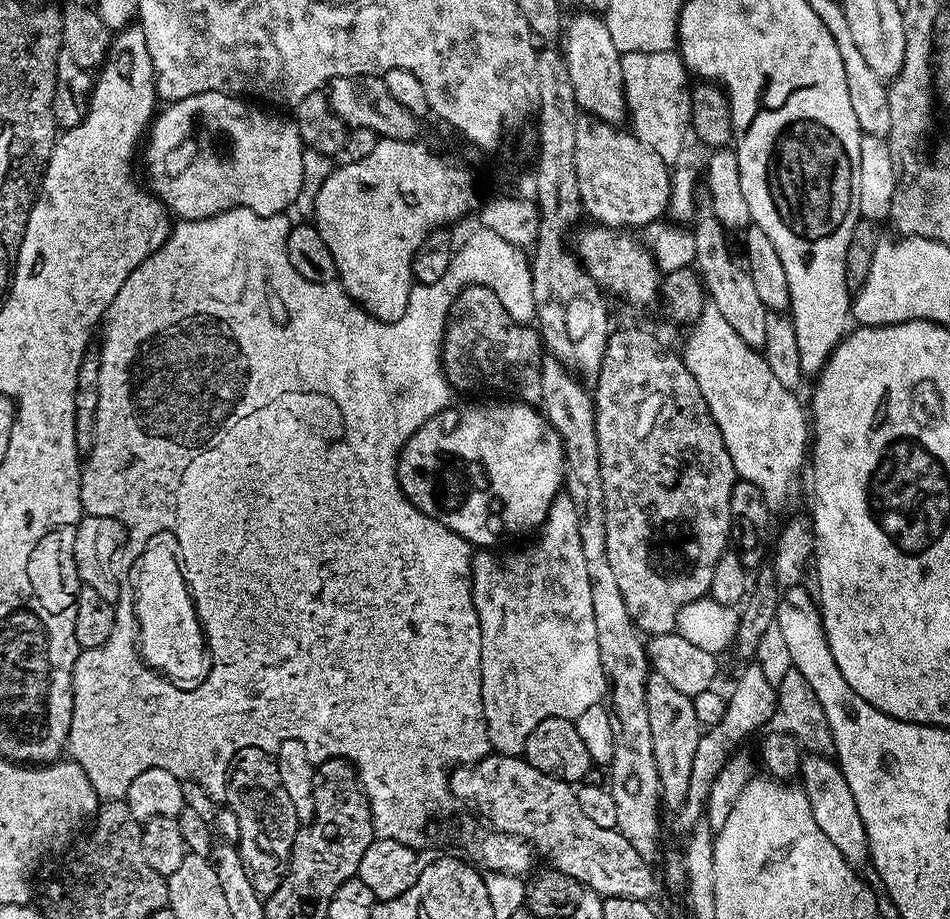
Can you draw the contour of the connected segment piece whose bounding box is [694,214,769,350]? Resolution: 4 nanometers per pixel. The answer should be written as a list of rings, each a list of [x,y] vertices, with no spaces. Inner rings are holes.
[[[711,214],[697,215],[694,220],[695,267],[698,269],[698,275],[703,283],[711,307],[716,308],[718,314],[722,314],[722,318],[726,318],[726,322],[730,322],[730,326],[734,326],[738,338],[742,338],[742,342],[746,342],[746,346],[760,350],[763,349],[766,342],[766,317],[769,316],[769,311],[764,309],[766,308],[766,301],[758,298],[758,290],[754,288],[751,274],[741,265],[740,268],[736,265],[735,260],[732,258],[732,252],[728,249],[727,238],[729,239],[726,230],[718,222],[718,218],[714,218]]]

